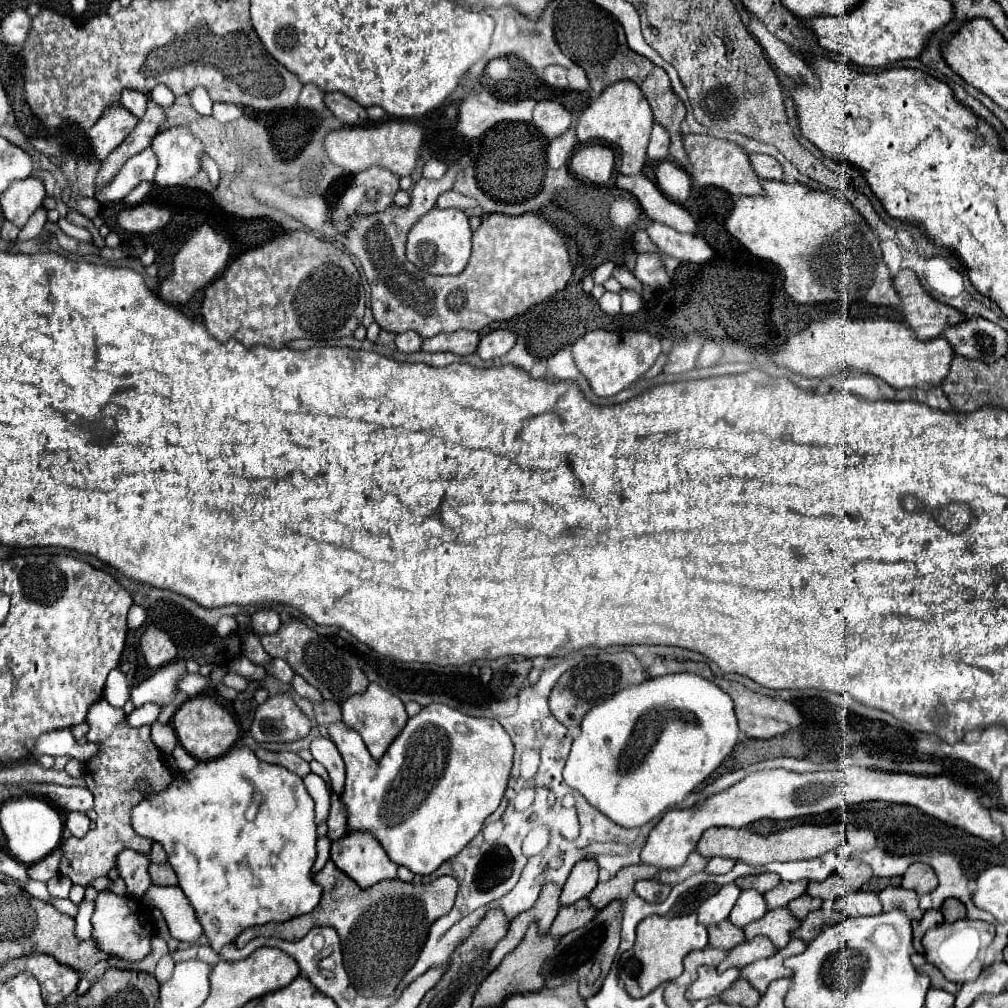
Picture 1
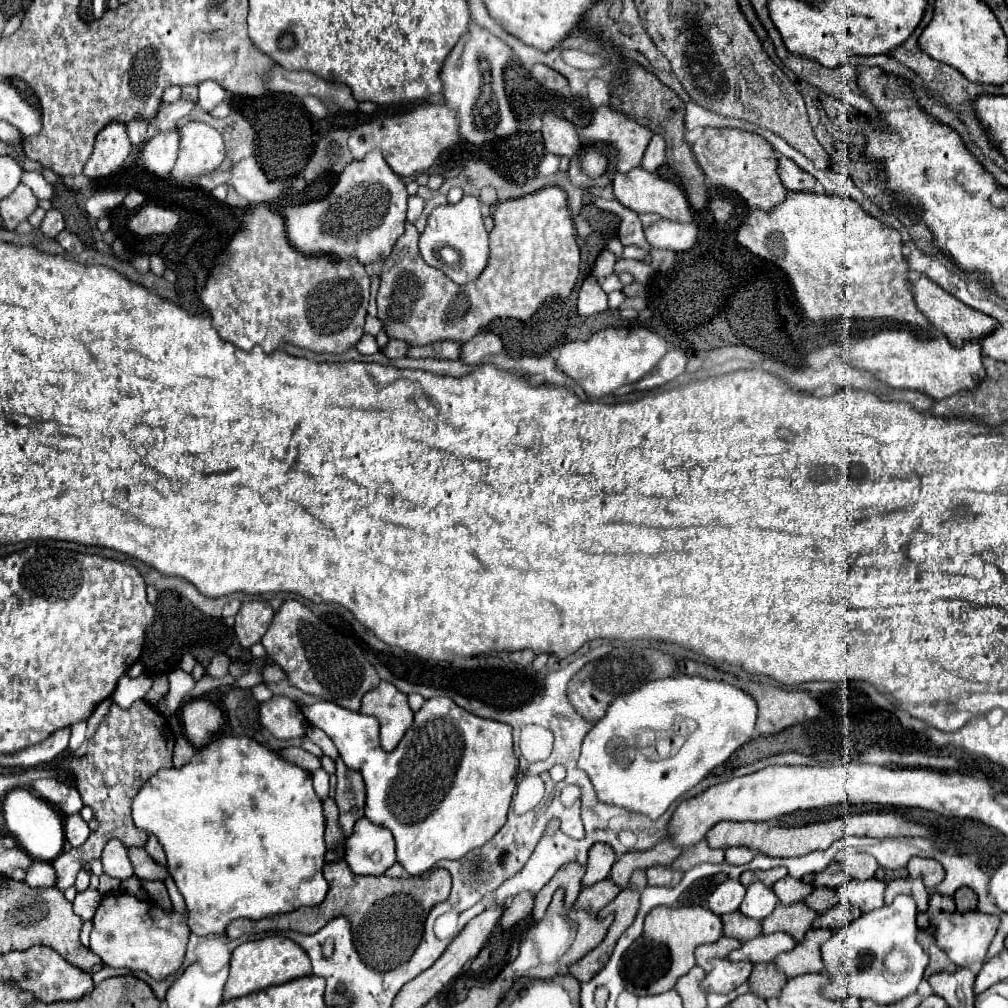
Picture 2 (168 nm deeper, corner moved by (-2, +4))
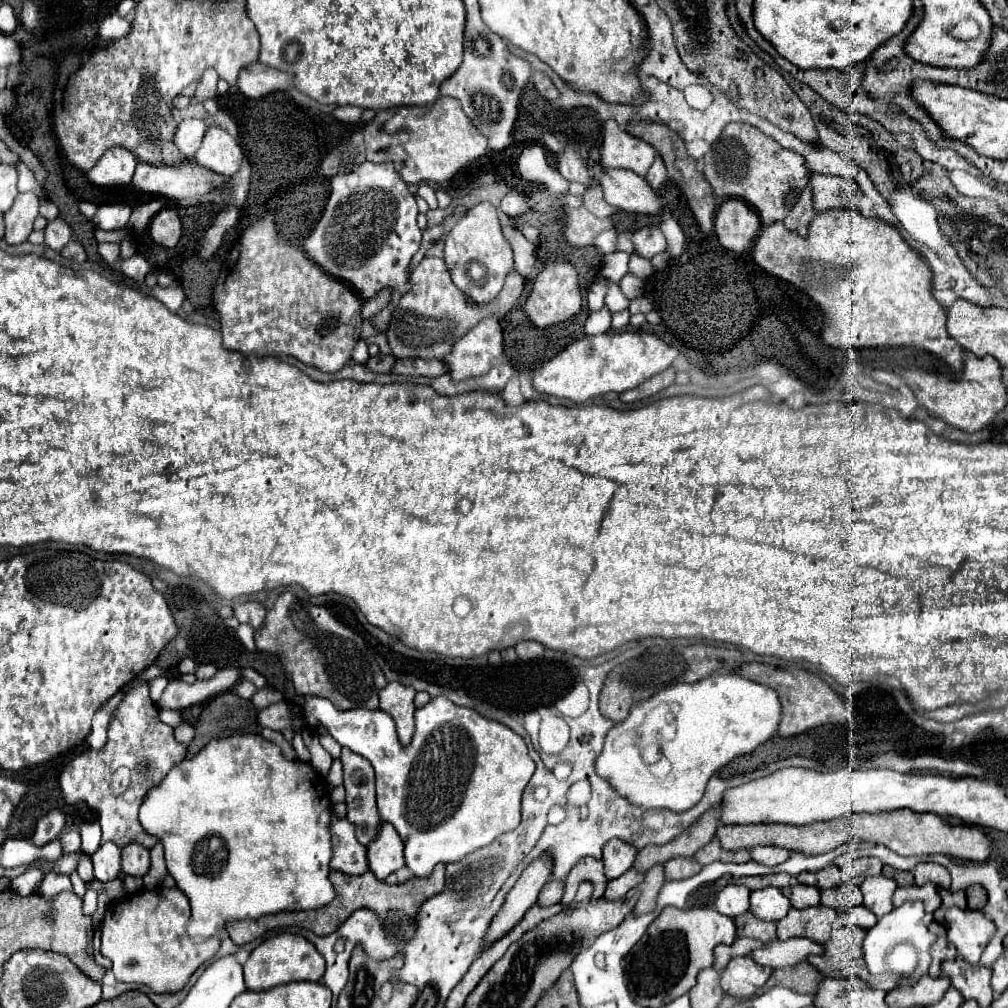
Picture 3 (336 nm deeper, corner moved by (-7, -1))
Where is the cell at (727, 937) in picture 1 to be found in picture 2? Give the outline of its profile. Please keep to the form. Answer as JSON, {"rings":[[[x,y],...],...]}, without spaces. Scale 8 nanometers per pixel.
{"rings":[[[741,912],[725,914],[721,916],[721,922],[723,922],[723,936],[737,938],[739,942],[745,942],[761,934],[761,924],[757,920],[745,918]]]}

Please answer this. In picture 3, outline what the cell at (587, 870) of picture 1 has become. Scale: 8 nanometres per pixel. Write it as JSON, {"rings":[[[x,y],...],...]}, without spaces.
{"rings":[[[610,839],[604,845],[604,855],[602,855],[606,877],[616,879],[616,877],[624,875],[634,865],[636,853],[638,853],[638,849],[634,845],[626,843],[622,839]]]}

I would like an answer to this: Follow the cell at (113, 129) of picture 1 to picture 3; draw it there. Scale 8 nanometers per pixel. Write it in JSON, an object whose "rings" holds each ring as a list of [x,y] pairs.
{"rings":[[[114,147],[102,155],[88,177],[94,185],[100,187],[124,187],[130,185],[134,169],[134,155],[122,147]]]}

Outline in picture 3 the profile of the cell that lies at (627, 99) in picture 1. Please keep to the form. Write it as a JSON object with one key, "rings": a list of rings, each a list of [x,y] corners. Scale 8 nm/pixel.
{"rings":[[[608,121],[608,169],[628,169],[644,177],[654,163],[656,149],[638,141],[638,137],[624,131],[616,121]]]}

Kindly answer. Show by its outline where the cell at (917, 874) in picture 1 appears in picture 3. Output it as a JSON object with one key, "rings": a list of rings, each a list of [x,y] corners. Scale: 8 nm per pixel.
{"rings":[[[918,863],[914,867],[914,877],[916,877],[916,885],[924,885],[924,883],[934,883],[942,889],[950,887],[950,873],[946,867],[936,865],[936,863]]]}

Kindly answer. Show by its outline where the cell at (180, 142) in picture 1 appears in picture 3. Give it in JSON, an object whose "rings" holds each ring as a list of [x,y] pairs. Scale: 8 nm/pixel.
{"rings":[[[210,127],[202,147],[196,151],[194,161],[214,173],[232,177],[244,159],[244,153],[238,145],[238,141],[224,131],[222,127]]]}

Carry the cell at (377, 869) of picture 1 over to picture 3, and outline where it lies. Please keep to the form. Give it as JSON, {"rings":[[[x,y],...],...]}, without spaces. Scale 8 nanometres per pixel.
{"rings":[[[384,823],[378,833],[378,841],[368,845],[368,863],[378,879],[386,879],[390,873],[404,867],[402,839],[390,823]]]}

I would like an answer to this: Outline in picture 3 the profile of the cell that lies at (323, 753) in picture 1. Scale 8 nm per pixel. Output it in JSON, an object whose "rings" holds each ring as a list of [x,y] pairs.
{"rings":[[[322,735],[320,737],[320,745],[334,757],[334,759],[338,759],[340,757],[340,751],[342,751],[342,747],[338,745],[338,741],[334,741],[330,735]]]}

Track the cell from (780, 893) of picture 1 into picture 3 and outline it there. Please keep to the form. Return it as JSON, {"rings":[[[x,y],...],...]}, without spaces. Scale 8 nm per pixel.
{"rings":[[[788,885],[786,889],[782,889],[782,893],[792,901],[792,905],[796,909],[806,909],[806,907],[814,907],[820,903],[820,889],[810,887],[810,885]]]}

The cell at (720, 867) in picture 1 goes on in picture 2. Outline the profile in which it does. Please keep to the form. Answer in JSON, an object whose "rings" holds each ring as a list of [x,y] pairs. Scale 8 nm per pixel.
{"rings":[[[727,848],[725,850],[725,862],[727,864],[747,864],[753,860],[755,852],[749,848]]]}

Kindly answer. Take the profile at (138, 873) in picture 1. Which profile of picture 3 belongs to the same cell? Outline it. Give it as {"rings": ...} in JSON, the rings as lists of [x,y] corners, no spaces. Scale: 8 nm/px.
{"rings":[[[102,843],[98,851],[92,855],[94,863],[94,879],[112,881],[120,873],[120,847],[114,843]]]}

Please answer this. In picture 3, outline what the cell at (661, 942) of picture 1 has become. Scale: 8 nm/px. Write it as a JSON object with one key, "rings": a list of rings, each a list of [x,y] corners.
{"rings":[[[666,907],[662,913],[652,921],[652,925],[646,929],[644,937],[632,947],[628,955],[628,989],[630,995],[638,1005],[644,1007],[662,1007],[668,1001],[674,1001],[676,997],[688,993],[696,985],[696,975],[698,971],[712,967],[714,965],[714,947],[724,943],[730,945],[736,939],[736,925],[734,919],[718,913],[716,909],[710,907],[700,907],[700,909],[678,909],[678,907]]]}

